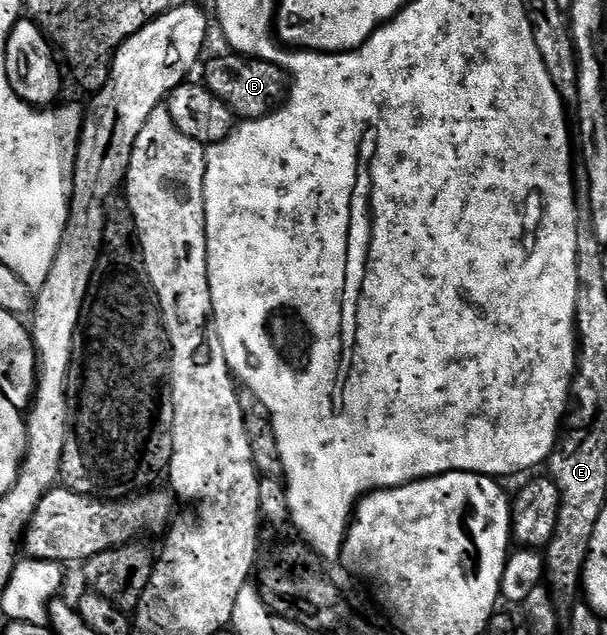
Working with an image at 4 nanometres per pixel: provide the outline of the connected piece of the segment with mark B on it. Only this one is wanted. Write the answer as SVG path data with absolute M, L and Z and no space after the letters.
M227 54L210 60L208 64L207 62L203 64L203 67L205 66L204 76L202 76L204 86L210 88L241 120L262 118L285 98L290 86L289 76L284 68L276 63L253 59L246 55Z

